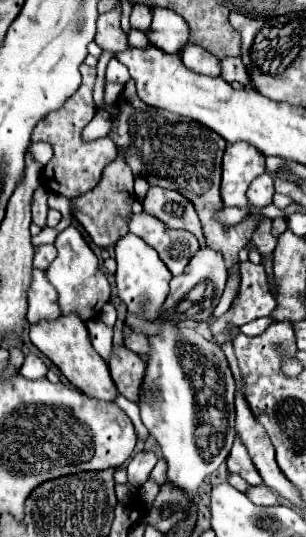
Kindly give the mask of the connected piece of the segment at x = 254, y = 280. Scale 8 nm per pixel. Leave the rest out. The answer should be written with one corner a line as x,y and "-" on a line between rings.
250,260
240,262
240,274
240,296
228,312
210,322
210,330
214,334
218,334
218,330
226,330
228,326
242,326
254,318
268,316
274,308
268,286
260,284
260,266
252,264

